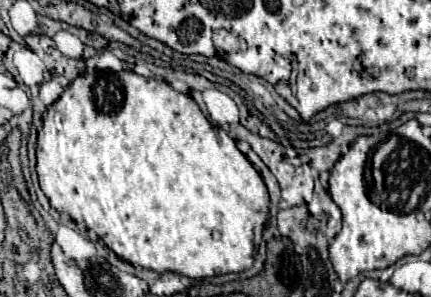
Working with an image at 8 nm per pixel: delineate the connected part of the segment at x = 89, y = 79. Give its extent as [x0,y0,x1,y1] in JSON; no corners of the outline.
[36,71,270,280]

